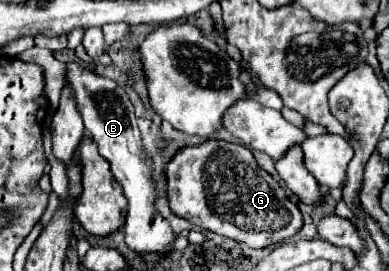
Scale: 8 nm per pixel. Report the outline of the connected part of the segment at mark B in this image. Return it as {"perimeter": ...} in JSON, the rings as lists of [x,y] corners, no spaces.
{"perimeter":[[[77,61],[65,63],[65,85],[69,85],[73,91],[73,99],[77,103],[77,109],[81,111],[87,135],[93,137],[93,141],[99,145],[99,153],[111,163],[111,173],[123,187],[125,197],[129,201],[129,213],[125,221],[127,245],[141,253],[167,253],[175,237],[169,223],[153,207],[155,191],[151,185],[151,159],[141,147],[141,135],[127,91],[113,79],[97,75]]]}

